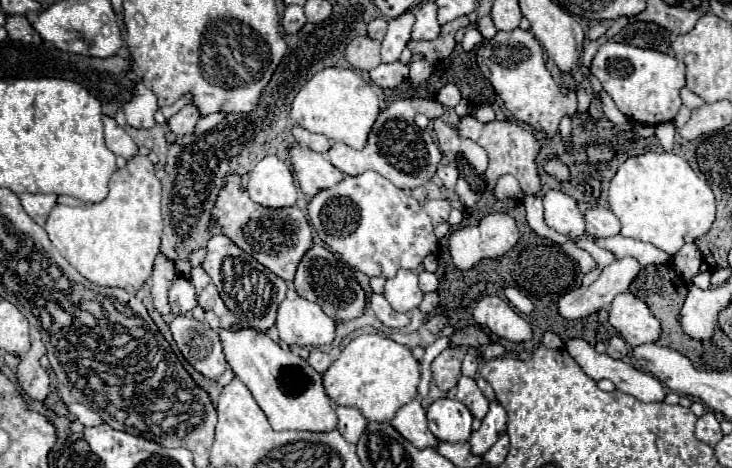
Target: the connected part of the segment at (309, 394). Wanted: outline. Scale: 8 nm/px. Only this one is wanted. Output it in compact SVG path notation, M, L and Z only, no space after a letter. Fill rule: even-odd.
M243 328L239 332L219 330L223 352L231 364L235 376L251 390L253 398L265 412L269 424L275 430L333 430L337 426L337 414L331 398L323 388L321 374L315 372L307 360L283 350L269 334Z

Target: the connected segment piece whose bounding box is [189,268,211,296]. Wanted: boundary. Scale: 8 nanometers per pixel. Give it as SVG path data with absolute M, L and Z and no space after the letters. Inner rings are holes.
M193 268L189 280L191 280L191 284L195 286L195 294L197 294L197 296L203 292L203 288L205 288L207 284L211 284L211 278L209 278L209 274L205 274L203 268Z

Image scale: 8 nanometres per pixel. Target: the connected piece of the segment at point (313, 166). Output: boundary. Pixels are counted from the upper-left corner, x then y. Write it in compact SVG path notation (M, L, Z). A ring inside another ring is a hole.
M303 146L291 148L291 162L295 166L295 178L301 190L313 198L325 188L333 188L343 180L343 172L337 170L325 154L313 152Z

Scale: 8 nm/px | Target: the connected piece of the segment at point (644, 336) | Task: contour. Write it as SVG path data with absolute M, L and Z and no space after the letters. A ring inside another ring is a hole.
M633 292L615 296L609 312L609 322L631 346L655 342L661 334L657 318L651 314L649 306Z

